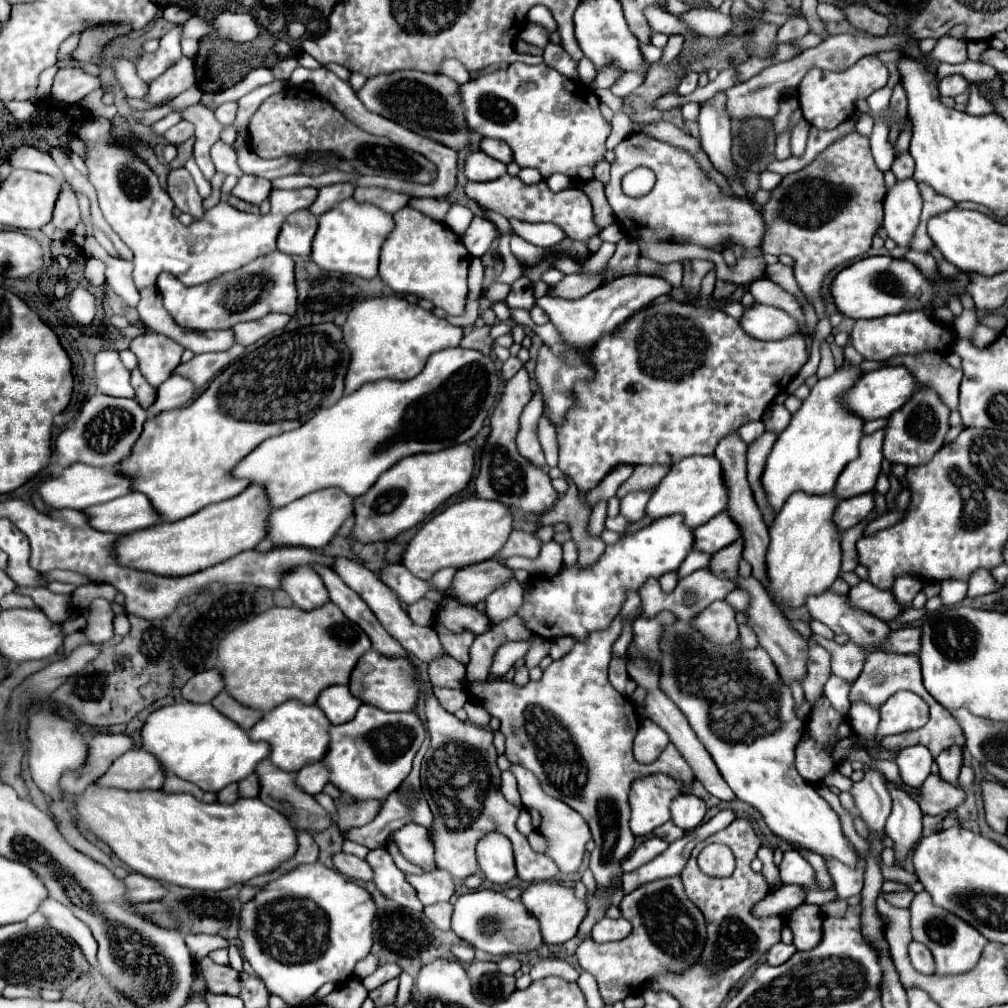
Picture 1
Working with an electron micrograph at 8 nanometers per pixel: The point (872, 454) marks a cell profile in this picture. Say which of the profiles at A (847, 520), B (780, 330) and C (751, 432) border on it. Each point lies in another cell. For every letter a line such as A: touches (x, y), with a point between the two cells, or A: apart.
A: touches (857, 494)
B: apart
C: apart

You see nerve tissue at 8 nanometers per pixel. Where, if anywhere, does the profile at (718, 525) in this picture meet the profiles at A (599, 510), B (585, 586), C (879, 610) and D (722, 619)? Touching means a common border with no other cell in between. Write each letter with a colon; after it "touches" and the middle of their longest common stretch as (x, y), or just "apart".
A: apart
B: touches (694, 538)
C: apart
D: apart

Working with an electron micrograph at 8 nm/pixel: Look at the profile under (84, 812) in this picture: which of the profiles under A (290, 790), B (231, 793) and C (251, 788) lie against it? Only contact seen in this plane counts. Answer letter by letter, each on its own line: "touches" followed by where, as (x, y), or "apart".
A: touches (278, 812)
B: touches (228, 802)
C: touches (248, 797)

